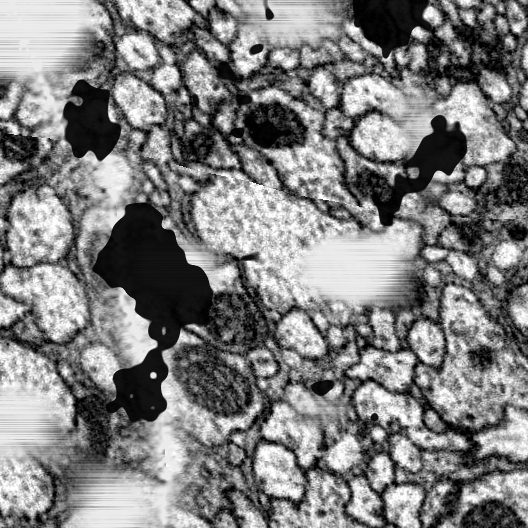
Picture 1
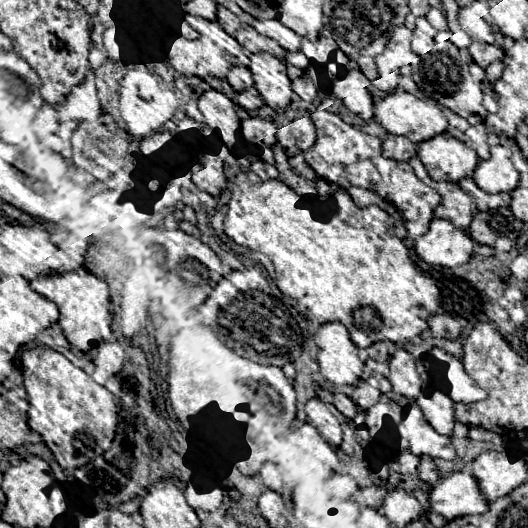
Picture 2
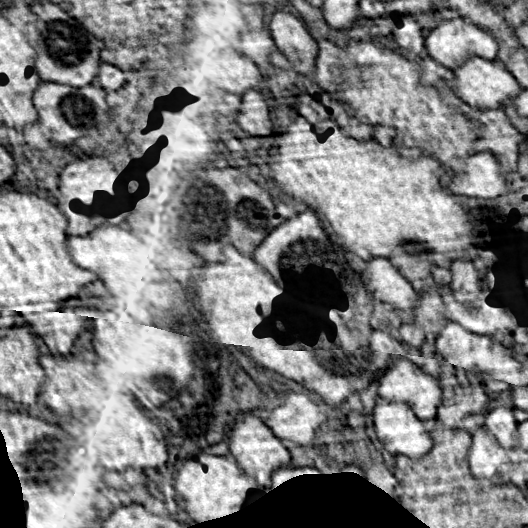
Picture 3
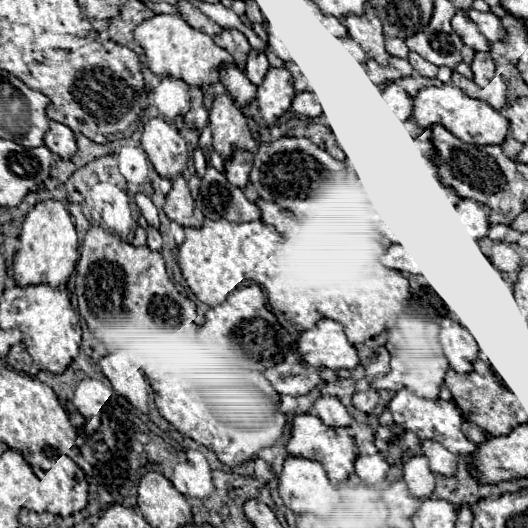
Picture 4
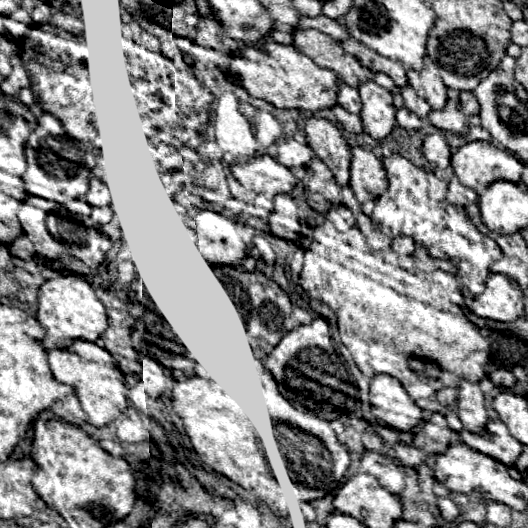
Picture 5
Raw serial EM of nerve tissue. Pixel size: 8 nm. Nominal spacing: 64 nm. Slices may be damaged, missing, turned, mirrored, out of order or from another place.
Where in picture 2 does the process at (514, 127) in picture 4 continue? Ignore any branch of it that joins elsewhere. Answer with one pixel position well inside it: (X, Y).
(475, 137)

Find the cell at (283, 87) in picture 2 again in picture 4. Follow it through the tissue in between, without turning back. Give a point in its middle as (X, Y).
(276, 95)

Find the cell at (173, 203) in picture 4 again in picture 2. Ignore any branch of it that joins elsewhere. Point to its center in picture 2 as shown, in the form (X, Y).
(209, 178)

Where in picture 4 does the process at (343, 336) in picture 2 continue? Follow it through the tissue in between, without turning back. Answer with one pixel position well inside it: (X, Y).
(325, 346)

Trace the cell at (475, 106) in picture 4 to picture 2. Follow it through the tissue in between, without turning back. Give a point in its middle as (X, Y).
(446, 159)

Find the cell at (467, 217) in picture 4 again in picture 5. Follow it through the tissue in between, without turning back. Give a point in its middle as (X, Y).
(502, 300)

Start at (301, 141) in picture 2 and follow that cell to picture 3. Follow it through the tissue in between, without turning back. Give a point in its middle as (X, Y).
(327, 67)

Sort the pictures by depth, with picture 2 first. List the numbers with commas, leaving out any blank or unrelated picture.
2, 5, 3, 1, 4

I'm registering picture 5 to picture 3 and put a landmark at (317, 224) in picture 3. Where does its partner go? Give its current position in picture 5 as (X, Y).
(325, 334)

